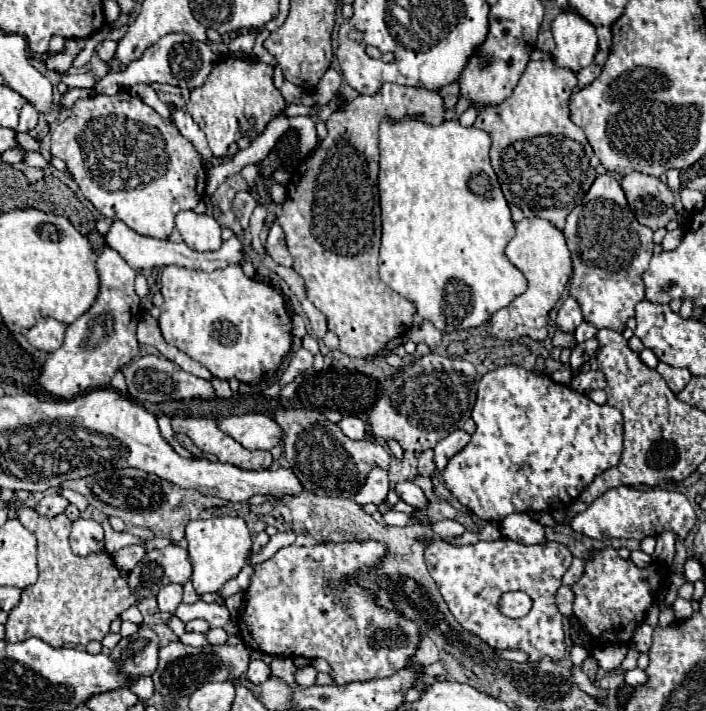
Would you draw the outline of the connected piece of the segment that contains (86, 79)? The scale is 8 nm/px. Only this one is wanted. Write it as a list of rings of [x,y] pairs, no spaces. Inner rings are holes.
[[[65,73],[65,75],[61,75],[63,77],[63,81],[67,83],[67,87],[69,89],[73,89],[73,87],[79,87],[79,89],[93,89],[95,87],[95,79],[91,77],[91,75],[87,75],[87,73],[79,73],[79,75],[69,75],[69,73]]]

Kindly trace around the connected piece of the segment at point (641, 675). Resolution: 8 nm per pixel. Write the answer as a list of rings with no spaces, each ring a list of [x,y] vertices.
[[[639,667],[629,669],[629,671],[625,671],[623,675],[625,675],[625,683],[627,683],[627,685],[641,685],[641,683],[645,683],[645,681],[647,681],[645,671],[643,671],[643,669],[639,669]]]

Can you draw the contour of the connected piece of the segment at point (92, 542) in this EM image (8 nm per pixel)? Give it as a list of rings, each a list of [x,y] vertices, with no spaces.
[[[93,519],[73,521],[69,543],[75,555],[89,555],[103,549],[103,527]]]

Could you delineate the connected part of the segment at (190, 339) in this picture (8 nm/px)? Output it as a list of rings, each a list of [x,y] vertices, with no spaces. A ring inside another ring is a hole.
[[[177,265],[165,267],[161,273],[161,295],[165,301],[161,305],[159,325],[165,341],[205,365],[217,379],[237,379],[241,383],[257,385],[267,375],[277,373],[281,361],[291,349],[293,323],[291,315],[285,309],[283,295],[273,285],[247,277],[241,265],[227,265],[213,273]]]

